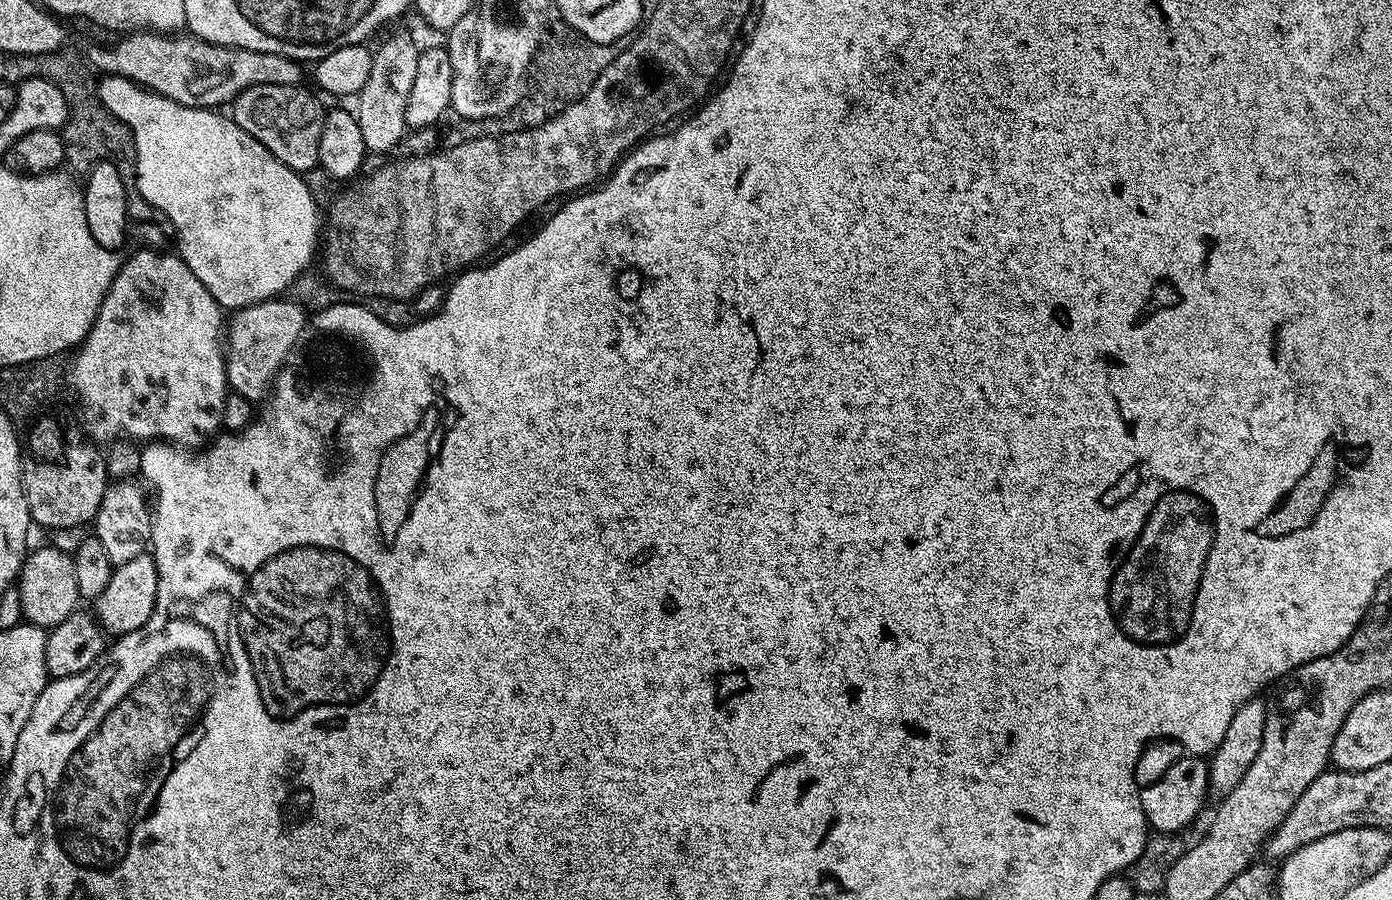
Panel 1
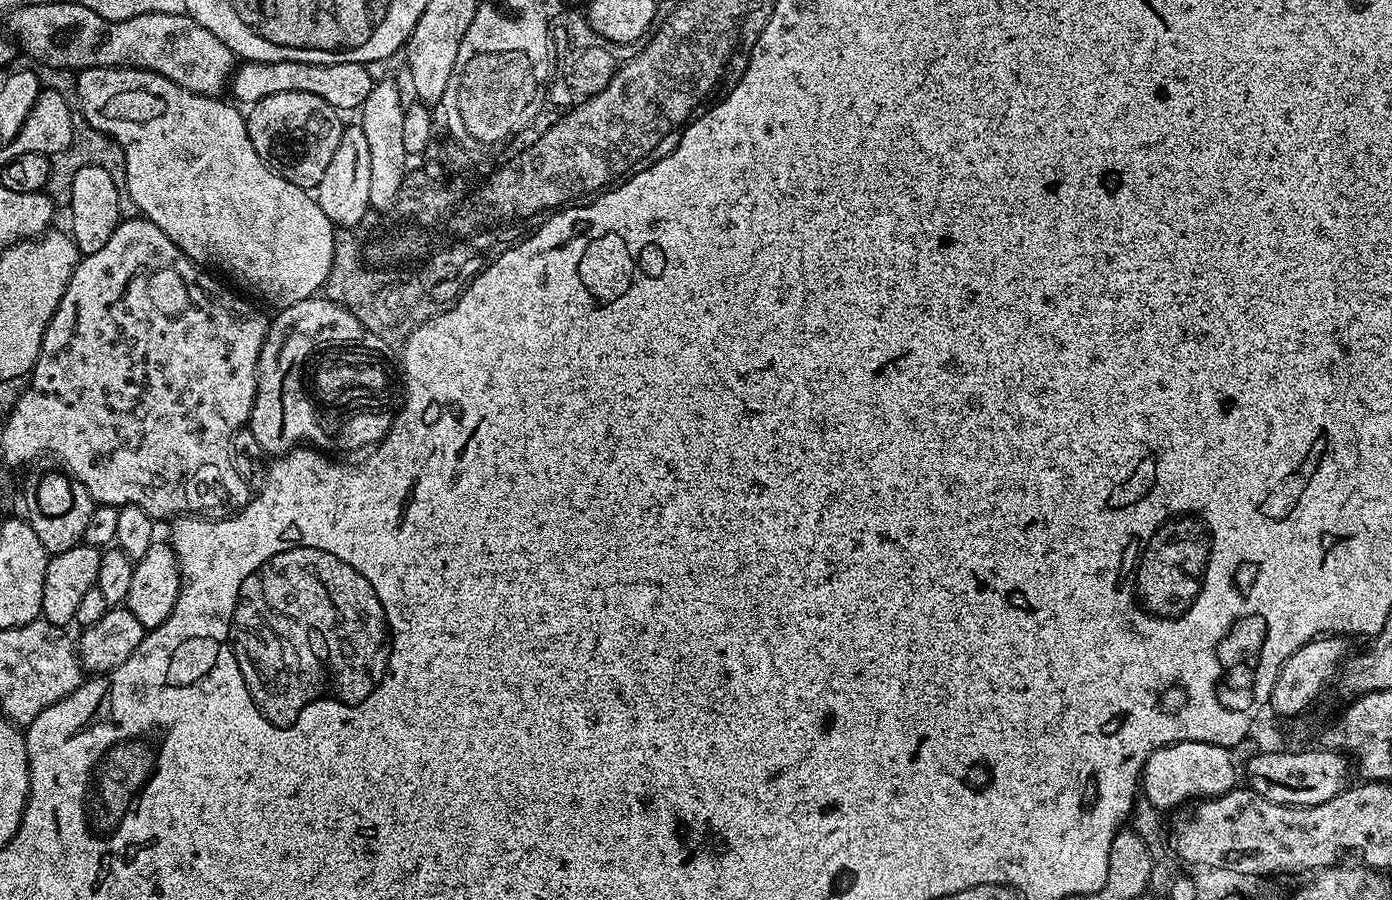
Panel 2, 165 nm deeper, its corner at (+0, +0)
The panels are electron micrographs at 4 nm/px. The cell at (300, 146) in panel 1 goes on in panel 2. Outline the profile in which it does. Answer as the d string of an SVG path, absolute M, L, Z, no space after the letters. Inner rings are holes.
M287 92L270 94L270 98L262 98L251 105L246 112L246 123L254 150L258 150L260 157L279 176L299 188L316 190L338 146L338 138L342 138L345 130L345 125L340 124L340 116L337 109L314 94Z

